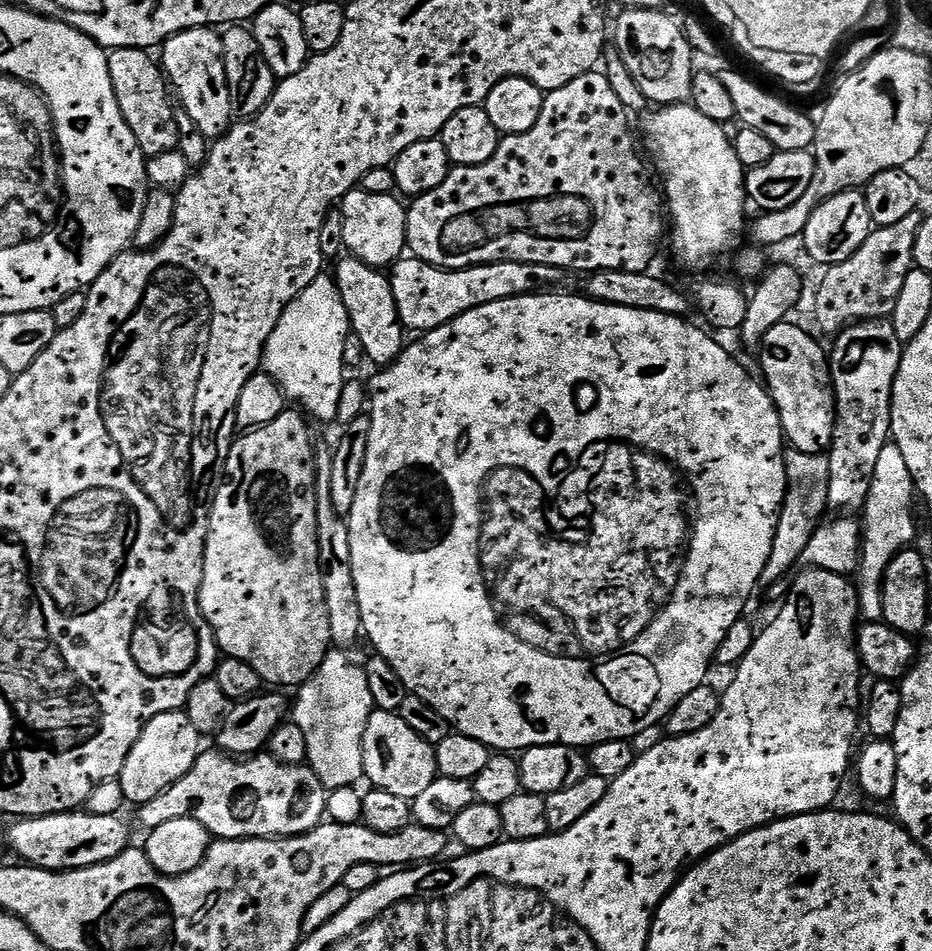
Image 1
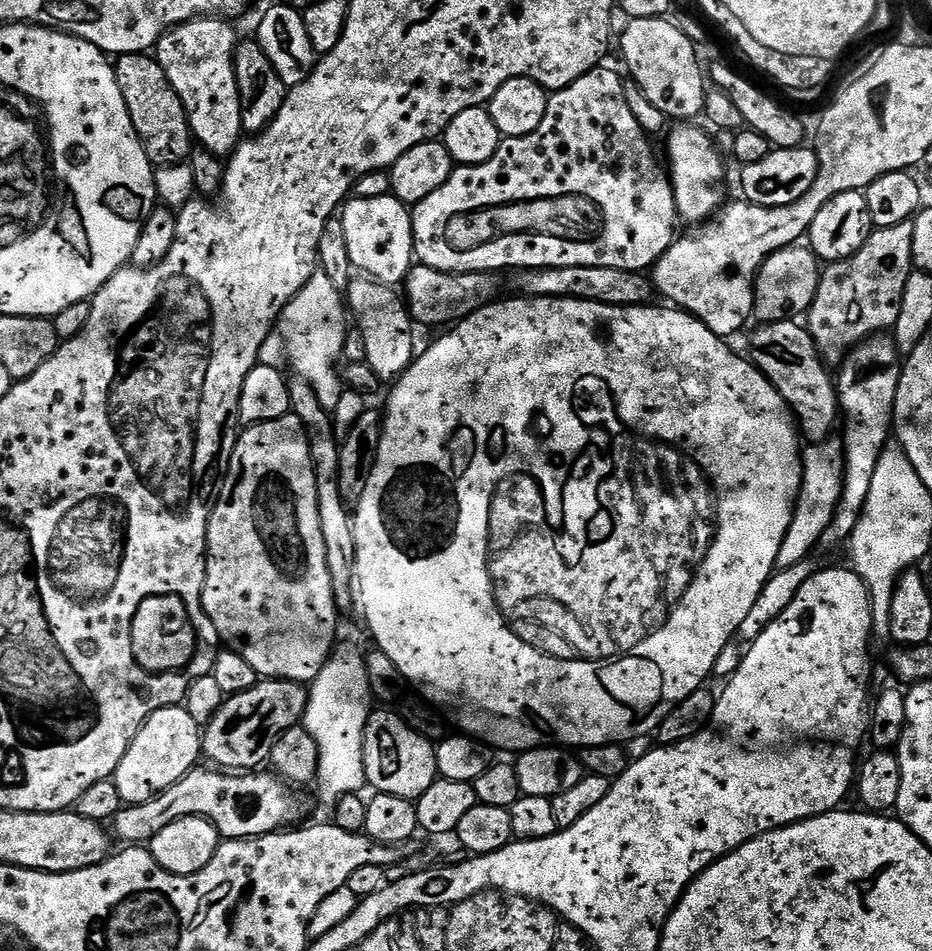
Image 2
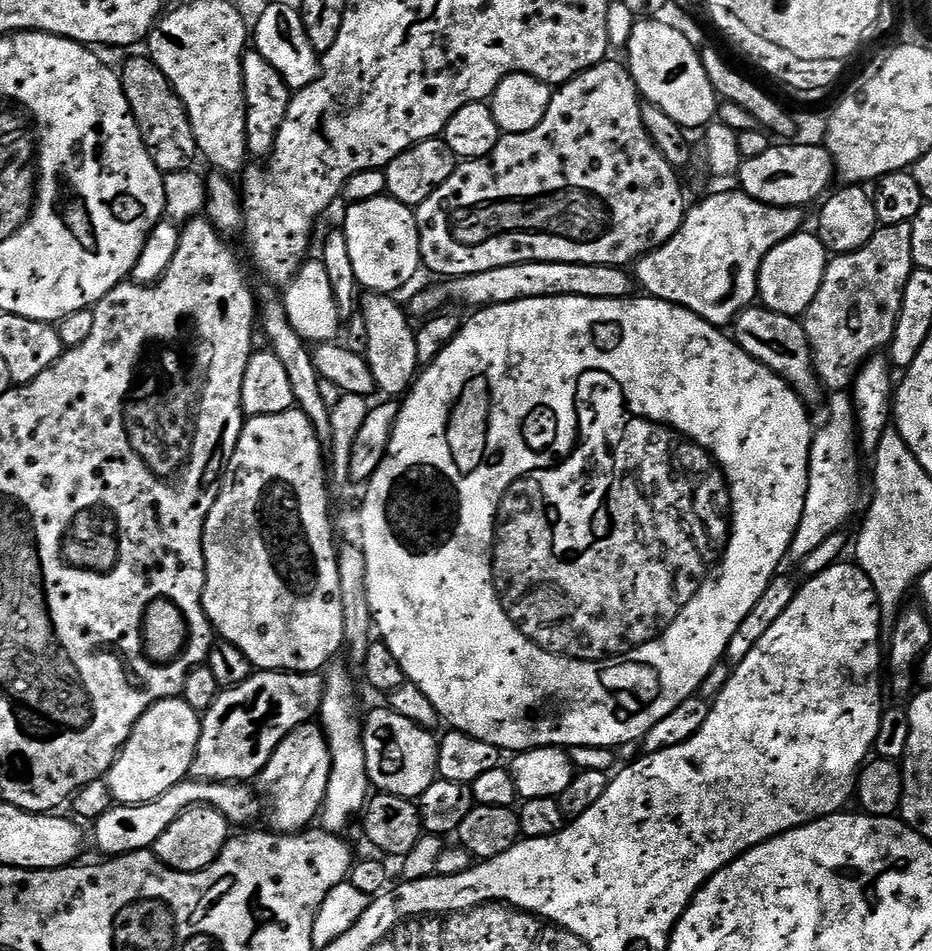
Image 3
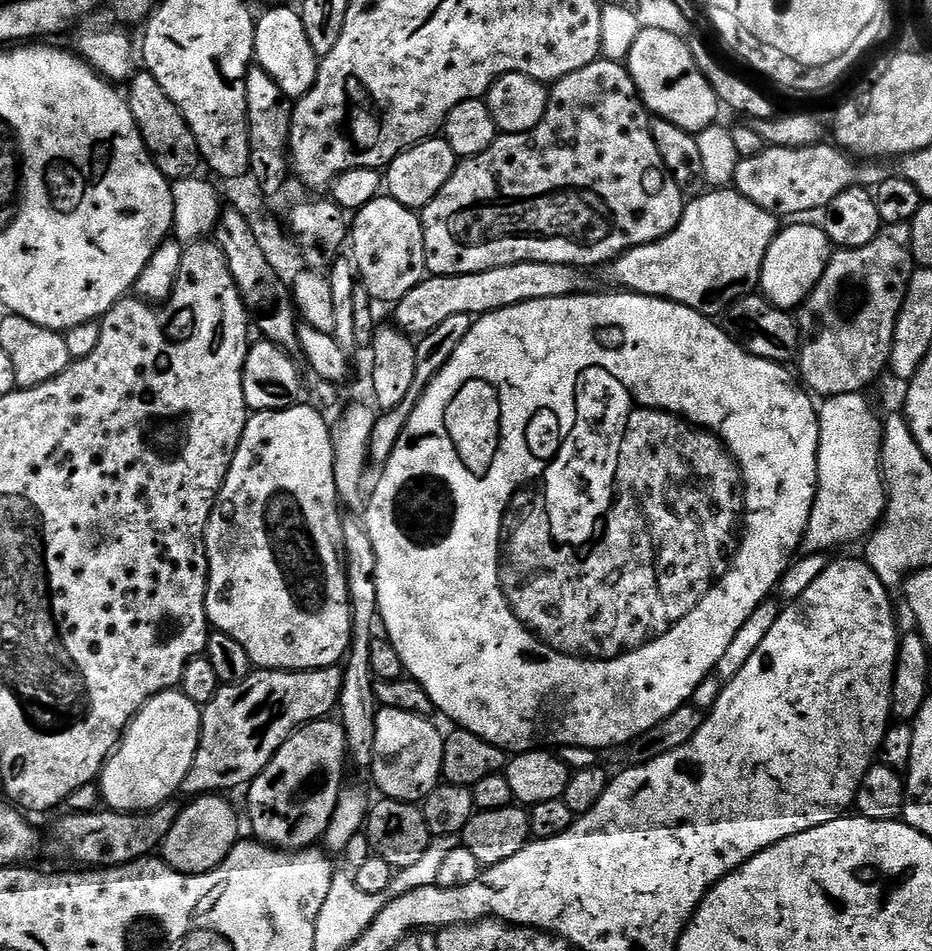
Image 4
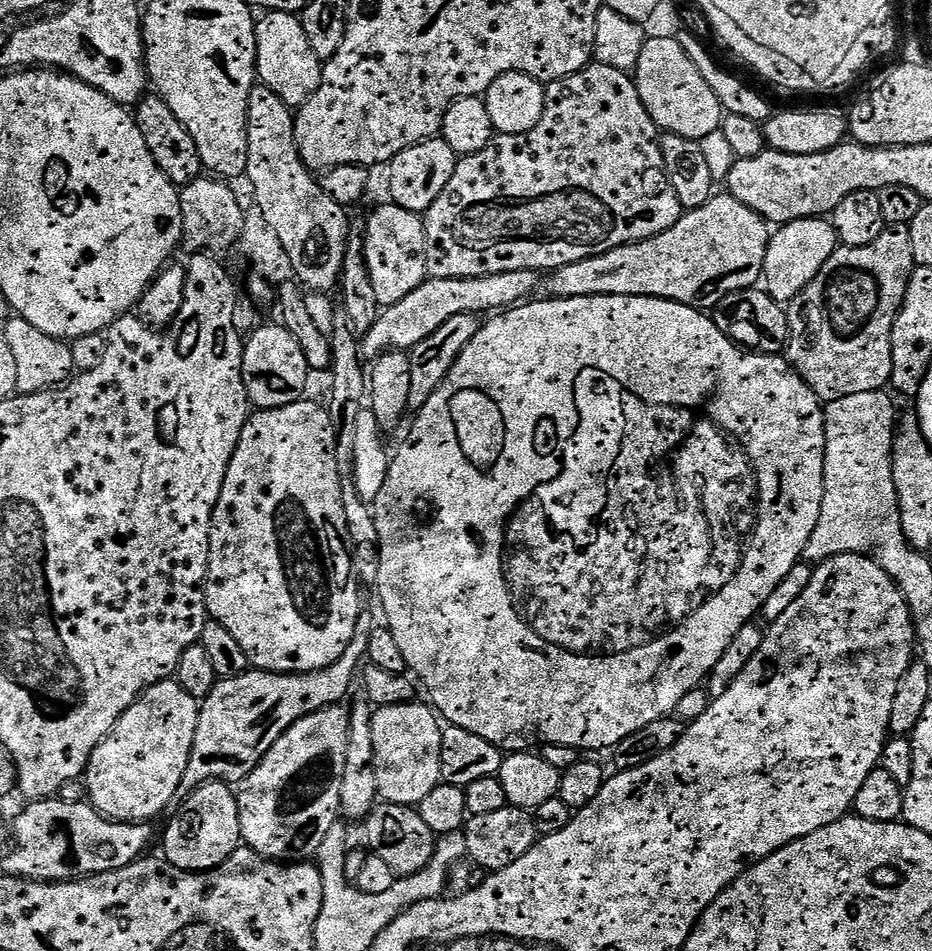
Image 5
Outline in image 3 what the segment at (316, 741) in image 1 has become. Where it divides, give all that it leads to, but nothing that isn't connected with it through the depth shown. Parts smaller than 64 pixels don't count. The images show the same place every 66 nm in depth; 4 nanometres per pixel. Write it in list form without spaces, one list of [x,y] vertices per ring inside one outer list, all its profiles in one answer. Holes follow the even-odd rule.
[[[331,667],[325,673],[325,693],[318,715],[331,752],[330,782],[327,783],[326,798],[318,822],[323,831],[341,835],[365,809],[372,787],[366,770],[363,725],[357,714],[356,684],[347,667],[336,667]]]

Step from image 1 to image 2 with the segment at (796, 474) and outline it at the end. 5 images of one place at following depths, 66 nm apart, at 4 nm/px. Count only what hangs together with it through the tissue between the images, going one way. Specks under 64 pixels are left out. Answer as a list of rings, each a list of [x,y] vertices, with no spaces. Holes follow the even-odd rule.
[[[829,438],[821,444],[809,443],[802,452],[804,458],[804,473],[802,474],[802,486],[800,497],[796,499],[796,509],[790,522],[790,530],[786,530],[786,538],[782,538],[782,550],[778,550],[776,559],[777,569],[785,570],[788,567],[797,566],[803,560],[813,555],[813,550],[819,545],[823,532],[830,526],[835,516],[836,507],[839,504],[840,496],[843,494],[844,484],[844,441],[840,438]]]

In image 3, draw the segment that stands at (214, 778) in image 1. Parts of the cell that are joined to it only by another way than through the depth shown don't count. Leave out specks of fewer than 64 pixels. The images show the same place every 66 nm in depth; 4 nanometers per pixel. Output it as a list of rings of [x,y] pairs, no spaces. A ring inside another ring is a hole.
[[[189,778],[178,782],[178,786],[170,786],[170,790],[166,790],[166,794],[162,794],[158,798],[154,798],[145,804],[116,804],[106,814],[102,814],[102,818],[98,818],[94,822],[96,828],[96,848],[100,852],[105,852],[105,857],[125,856],[131,852],[143,852],[151,849],[157,842],[158,838],[162,838],[162,834],[166,834],[166,830],[170,830],[180,815],[187,812],[190,808],[198,808],[207,806],[218,810],[228,819],[229,825],[244,824],[240,826],[248,826],[256,815],[261,815],[262,800],[258,795],[255,787],[249,786],[247,783],[212,783],[209,780],[198,780]]]

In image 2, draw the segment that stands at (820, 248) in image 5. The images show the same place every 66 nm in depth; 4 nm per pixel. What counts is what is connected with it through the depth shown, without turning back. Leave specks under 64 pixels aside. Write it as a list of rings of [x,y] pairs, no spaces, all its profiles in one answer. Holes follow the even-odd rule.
[[[808,246],[784,248],[768,256],[756,276],[753,319],[760,324],[772,324],[775,321],[803,317],[814,302],[821,271],[821,261],[817,260]]]

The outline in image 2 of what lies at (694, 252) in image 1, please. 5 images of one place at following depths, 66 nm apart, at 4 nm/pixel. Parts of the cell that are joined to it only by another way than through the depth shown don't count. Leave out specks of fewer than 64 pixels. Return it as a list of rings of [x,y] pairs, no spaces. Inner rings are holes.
[[[676,126],[668,136],[668,160],[672,189],[676,195],[676,210],[681,221],[689,220],[692,226],[700,226],[712,219],[718,209],[725,203],[724,197],[724,160],[716,149],[716,144],[700,128],[696,126]]]

